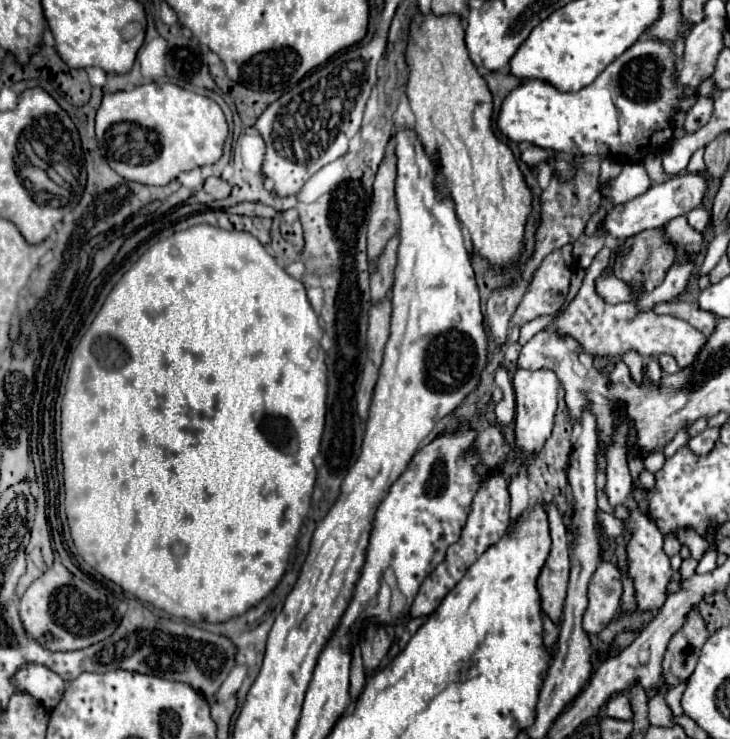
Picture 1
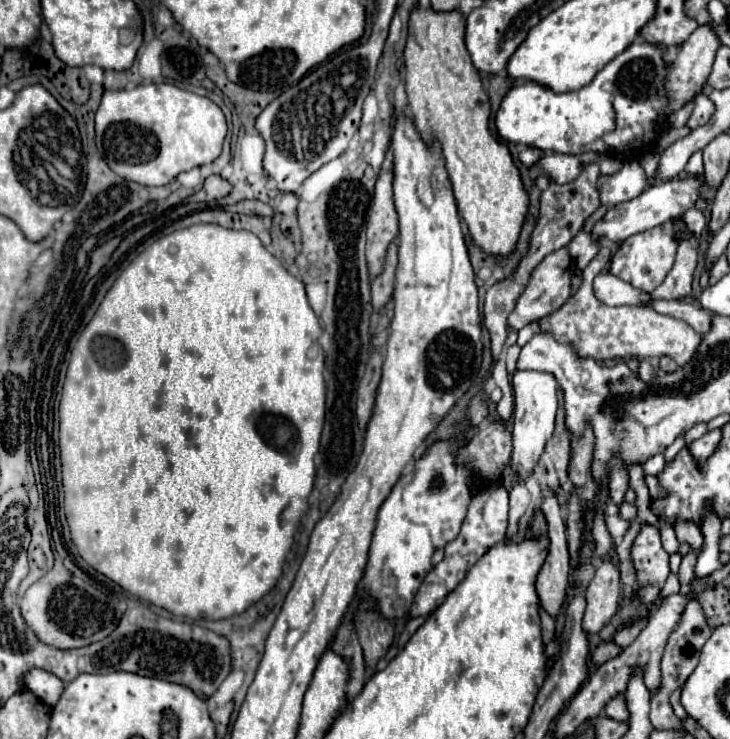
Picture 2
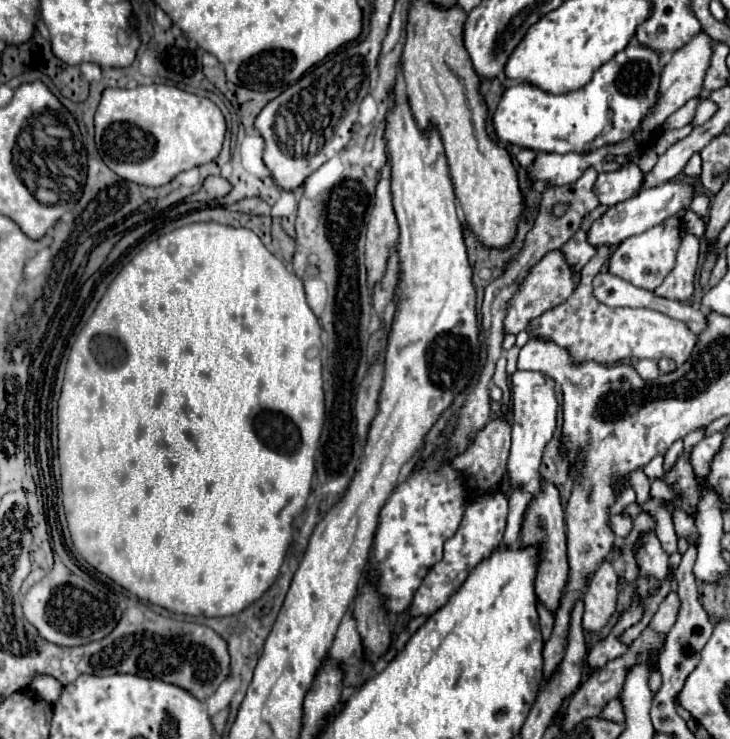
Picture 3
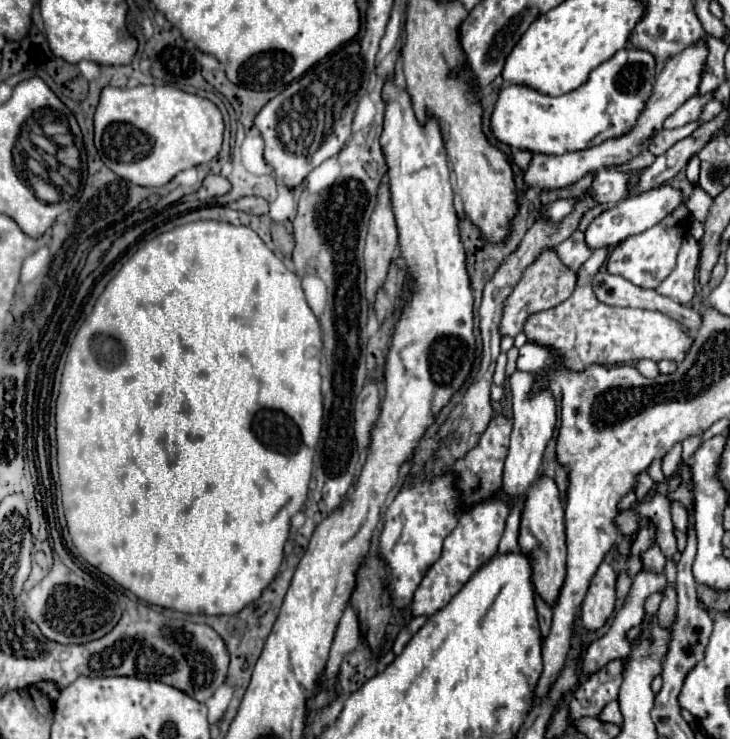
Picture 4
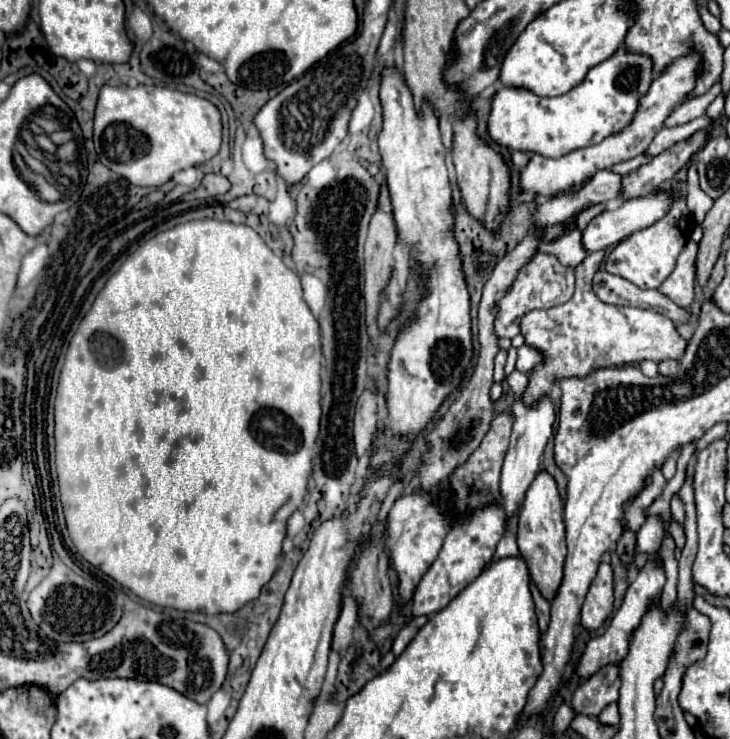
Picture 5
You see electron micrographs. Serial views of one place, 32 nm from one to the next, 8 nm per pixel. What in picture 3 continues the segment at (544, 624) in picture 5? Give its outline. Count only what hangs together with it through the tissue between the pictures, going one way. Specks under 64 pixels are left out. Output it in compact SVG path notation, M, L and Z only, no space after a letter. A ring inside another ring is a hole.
M538 602L538 614L540 614L542 636L544 636L544 640L548 640L550 634L552 634L552 626L554 626L554 614L542 602Z

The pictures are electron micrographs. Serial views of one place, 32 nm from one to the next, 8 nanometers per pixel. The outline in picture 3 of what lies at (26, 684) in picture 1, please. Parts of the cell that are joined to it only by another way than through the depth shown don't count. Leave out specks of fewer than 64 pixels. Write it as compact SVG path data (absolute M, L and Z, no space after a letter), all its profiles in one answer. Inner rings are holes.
M44 674L36 676L36 678L30 682L30 688L32 688L36 694L40 694L44 700L48 700L50 704L54 704L54 702L58 700L60 692L62 692L62 684L60 684L56 678L44 676Z

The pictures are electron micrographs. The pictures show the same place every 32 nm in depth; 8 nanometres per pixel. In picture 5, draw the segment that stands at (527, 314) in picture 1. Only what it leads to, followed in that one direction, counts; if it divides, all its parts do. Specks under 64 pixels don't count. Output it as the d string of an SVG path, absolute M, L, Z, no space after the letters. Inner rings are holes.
M536 254L528 264L518 270L518 276L506 296L496 304L494 334L498 338L514 338L520 334L520 318L536 308L552 308L566 304L574 294L574 272L568 266L562 266L556 256Z

